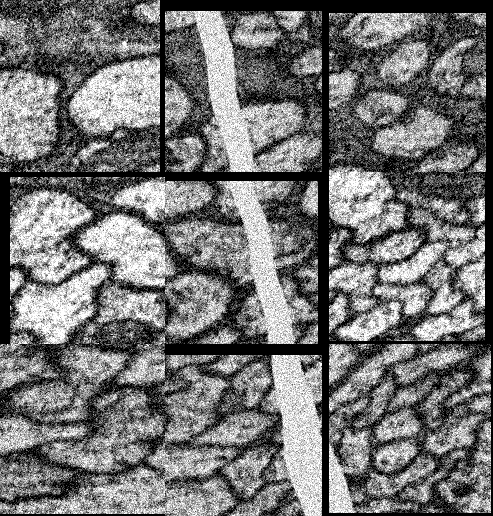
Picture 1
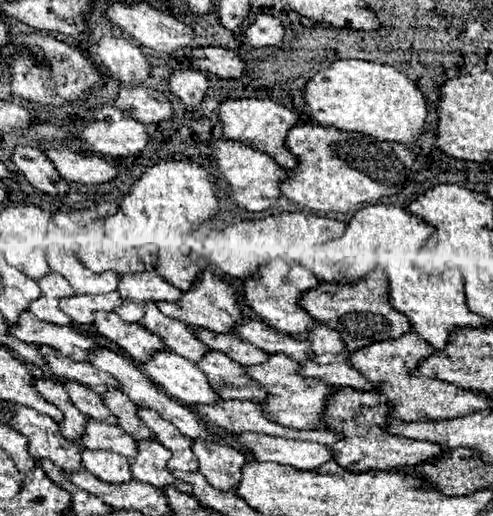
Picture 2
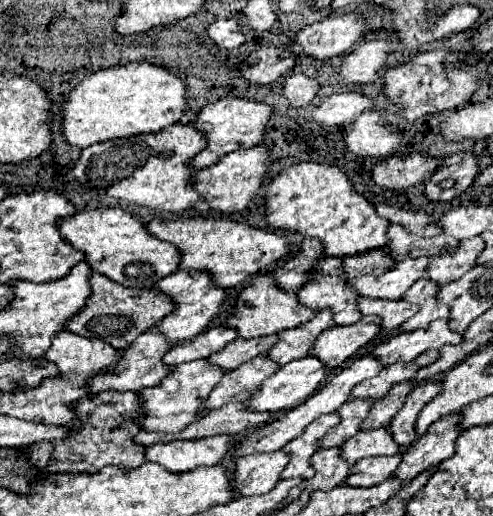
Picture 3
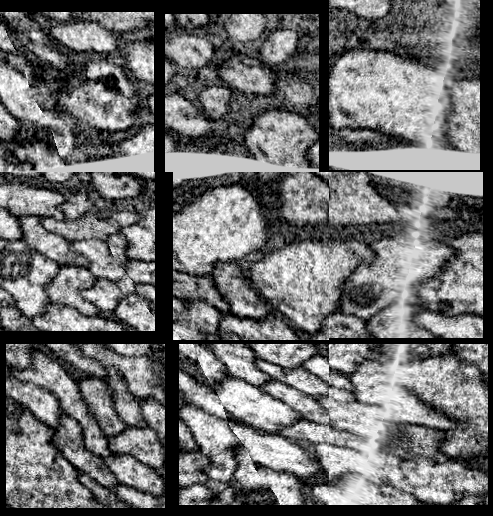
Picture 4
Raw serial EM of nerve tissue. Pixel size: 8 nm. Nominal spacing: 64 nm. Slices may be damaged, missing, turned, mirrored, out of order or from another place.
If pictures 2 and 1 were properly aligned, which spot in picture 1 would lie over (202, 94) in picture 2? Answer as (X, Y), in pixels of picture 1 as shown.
(313, 98)

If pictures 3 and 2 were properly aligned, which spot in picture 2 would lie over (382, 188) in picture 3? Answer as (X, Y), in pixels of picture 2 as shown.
(118, 189)

